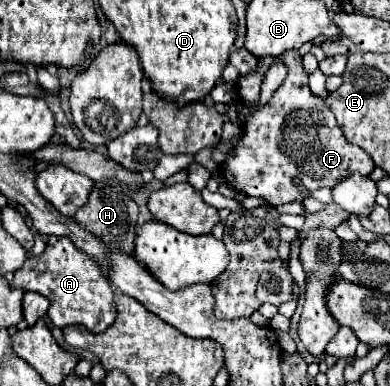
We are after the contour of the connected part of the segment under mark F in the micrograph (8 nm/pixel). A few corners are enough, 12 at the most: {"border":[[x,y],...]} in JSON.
{"border":[[298,51],[240,75],[260,99],[272,63],[288,75],[242,125],[226,183],[270,205],[370,175]]}

